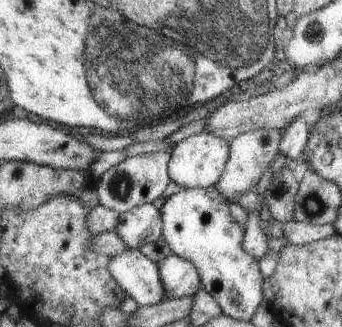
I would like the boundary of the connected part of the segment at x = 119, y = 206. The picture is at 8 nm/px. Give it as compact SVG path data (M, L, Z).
M160 151L128 156L117 165L111 166L95 184L100 195L100 204L108 209L124 213L143 203L152 203L164 193L170 179L168 163L171 152Z

